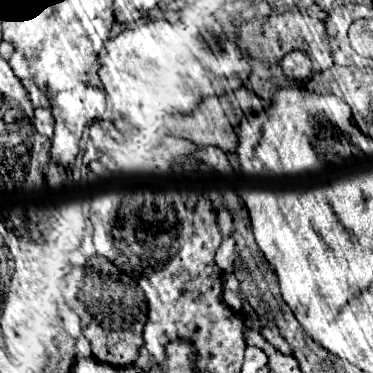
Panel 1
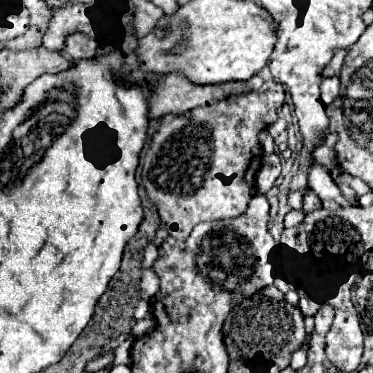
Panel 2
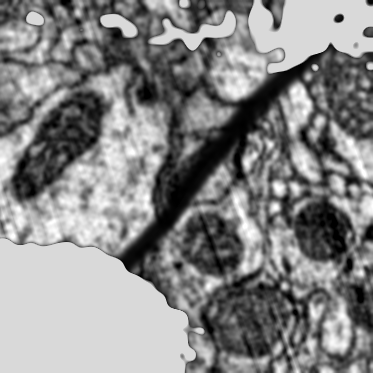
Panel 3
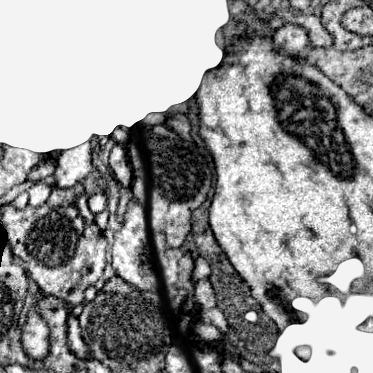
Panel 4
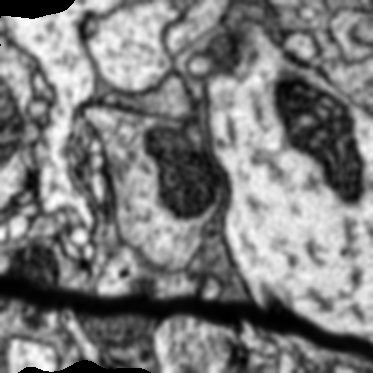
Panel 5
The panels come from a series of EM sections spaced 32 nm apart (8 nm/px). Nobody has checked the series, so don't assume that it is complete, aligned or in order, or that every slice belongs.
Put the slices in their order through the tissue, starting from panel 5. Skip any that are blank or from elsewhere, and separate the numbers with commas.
5, 4, 3, 2, 1

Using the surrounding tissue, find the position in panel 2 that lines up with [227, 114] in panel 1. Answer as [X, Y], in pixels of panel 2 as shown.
[154, 90]

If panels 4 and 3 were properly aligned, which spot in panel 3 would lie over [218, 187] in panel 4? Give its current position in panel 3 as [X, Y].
[153, 202]

